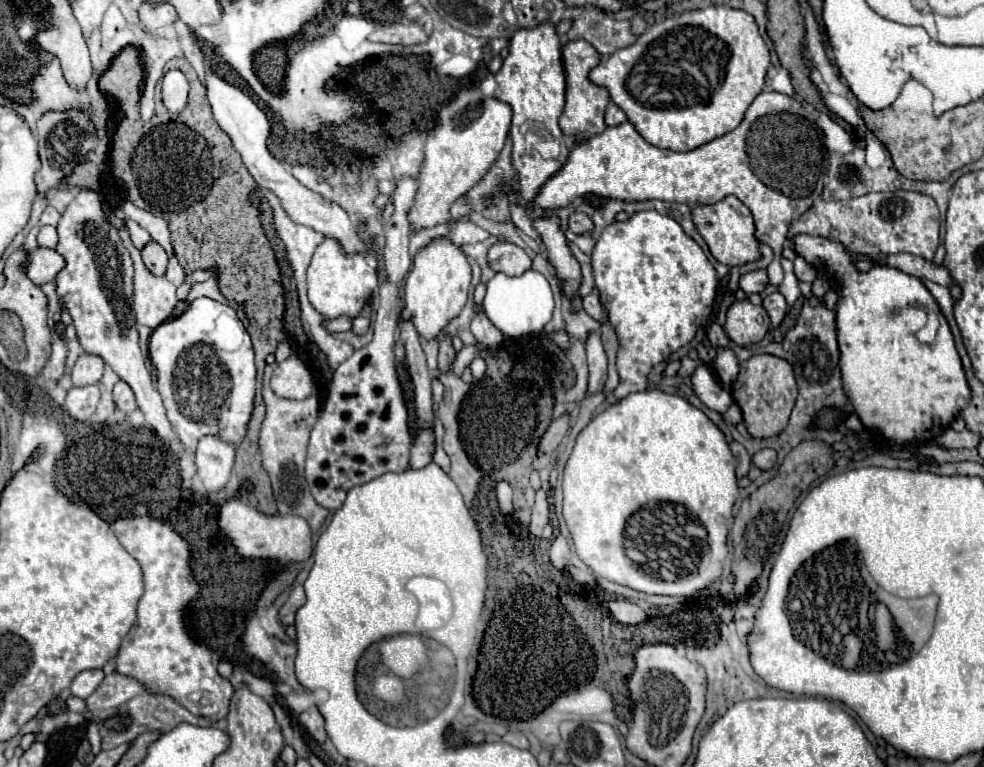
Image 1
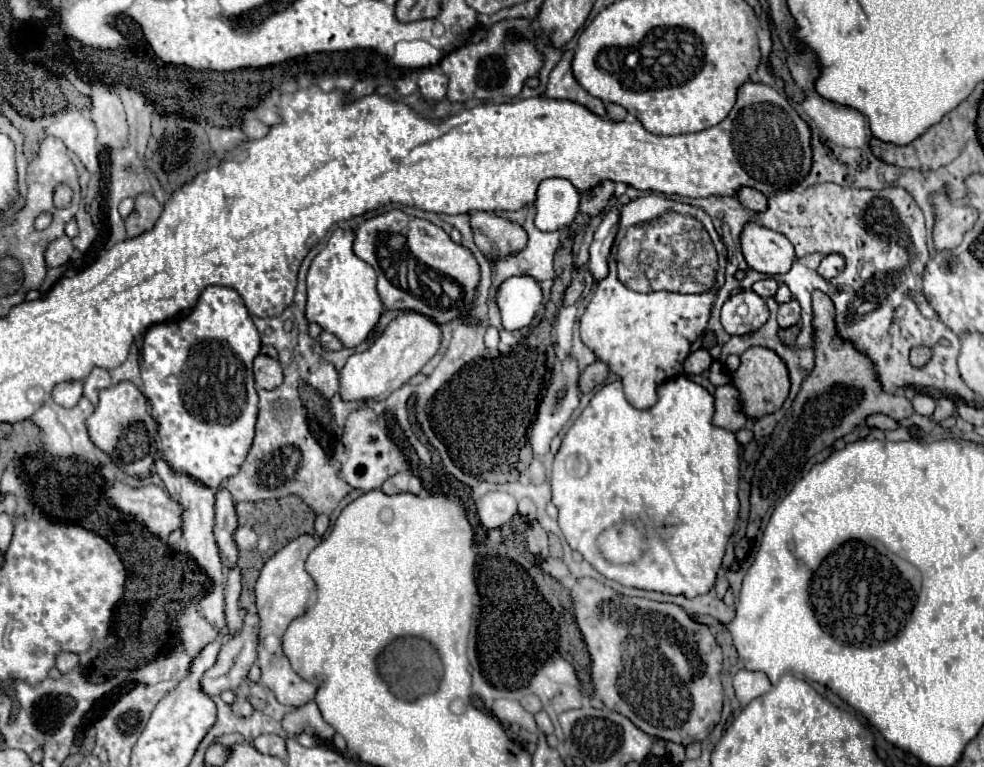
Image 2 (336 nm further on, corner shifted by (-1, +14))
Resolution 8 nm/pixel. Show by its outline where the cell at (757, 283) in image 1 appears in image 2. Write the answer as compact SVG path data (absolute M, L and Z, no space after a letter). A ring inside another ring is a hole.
M767 277L767 279L761 279L753 285L753 291L759 295L759 297L773 297L775 291L777 291L777 281L773 277Z

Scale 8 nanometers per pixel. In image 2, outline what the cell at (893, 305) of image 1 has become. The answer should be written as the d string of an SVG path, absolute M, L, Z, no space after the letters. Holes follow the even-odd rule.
M745 187L745 189L739 189L737 193L737 199L741 201L741 205L753 213L763 213L767 211L767 197L757 191L757 189L751 189L751 187Z

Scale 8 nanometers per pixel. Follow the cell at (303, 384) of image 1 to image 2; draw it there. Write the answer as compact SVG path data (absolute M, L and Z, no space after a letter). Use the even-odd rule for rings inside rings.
M263 353L255 359L255 383L257 389L277 389L283 383L283 369L281 363L273 357L267 357Z

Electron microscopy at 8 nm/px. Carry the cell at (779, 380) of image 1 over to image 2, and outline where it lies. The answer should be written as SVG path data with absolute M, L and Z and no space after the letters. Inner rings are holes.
M765 347L747 349L741 355L739 369L731 375L731 381L741 393L745 415L751 419L761 419L761 417L781 409L781 405L785 403L785 399L789 395L789 385L791 385L789 371L787 371L787 365L783 363L783 359Z

